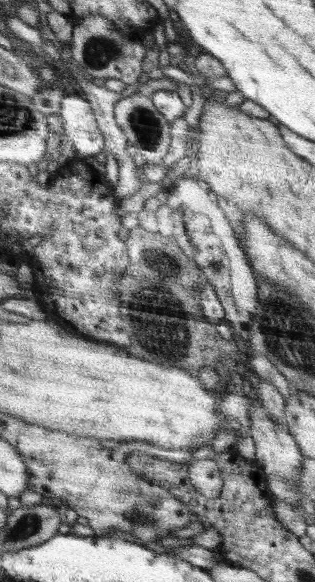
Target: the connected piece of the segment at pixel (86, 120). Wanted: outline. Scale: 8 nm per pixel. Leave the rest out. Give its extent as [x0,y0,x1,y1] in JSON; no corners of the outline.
[58,92,105,159]

